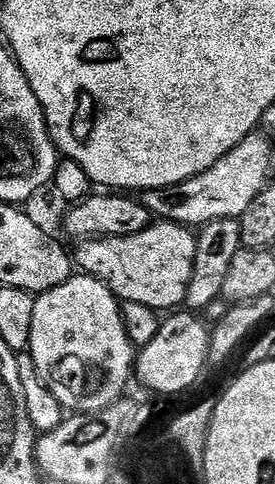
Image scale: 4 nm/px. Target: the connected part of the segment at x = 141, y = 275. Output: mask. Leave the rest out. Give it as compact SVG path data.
M153 221L150 222L147 229L143 229L139 233L131 233L127 237L86 239L78 242L76 247L76 266L84 274L107 284L118 300L127 303L139 301L139 305L147 305L158 313L172 312L184 304L187 297L187 285L191 281L191 273L195 269L195 249L197 248L197 235L190 228L182 227L180 223Z

